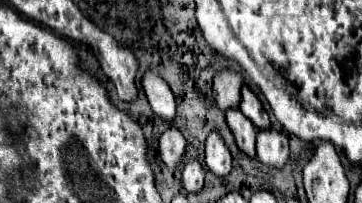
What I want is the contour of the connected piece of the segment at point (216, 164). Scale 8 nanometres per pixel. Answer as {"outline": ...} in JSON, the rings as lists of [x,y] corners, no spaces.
{"outline":[[[212,131],[206,139],[206,165],[218,177],[226,177],[232,167],[232,153],[216,131]]]}

